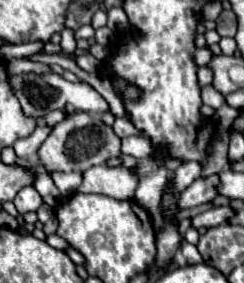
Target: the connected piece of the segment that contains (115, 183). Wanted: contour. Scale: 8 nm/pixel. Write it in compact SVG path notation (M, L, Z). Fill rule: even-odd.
M96 165L84 171L84 181L80 193L98 193L114 199L132 199L138 179L124 167L104 167Z

